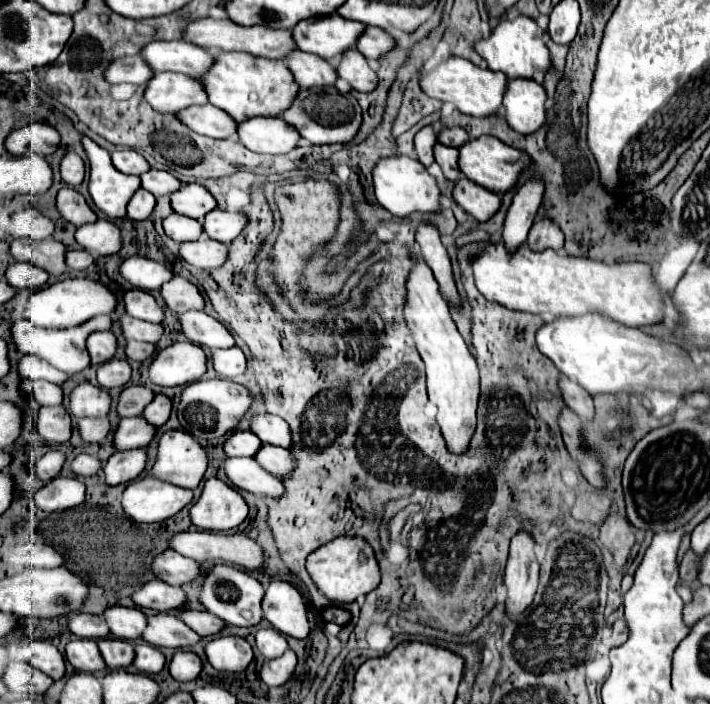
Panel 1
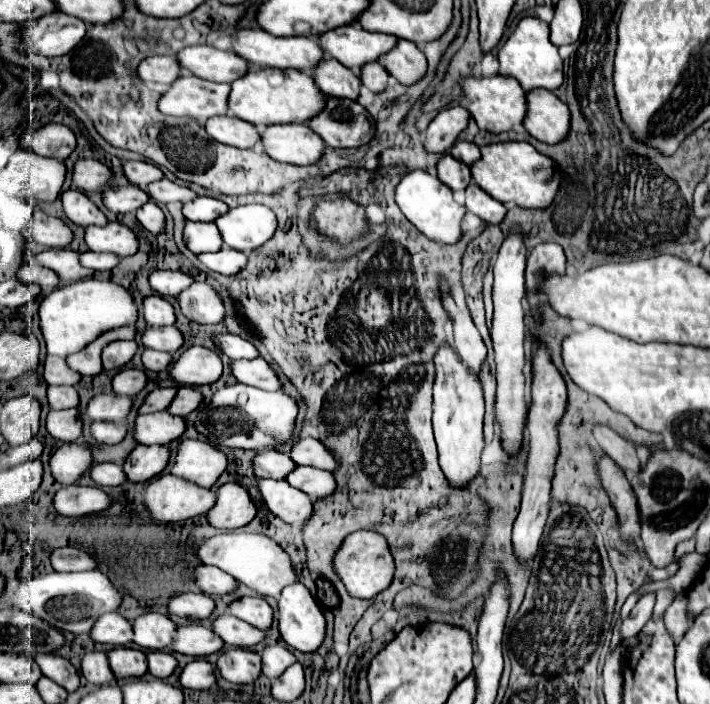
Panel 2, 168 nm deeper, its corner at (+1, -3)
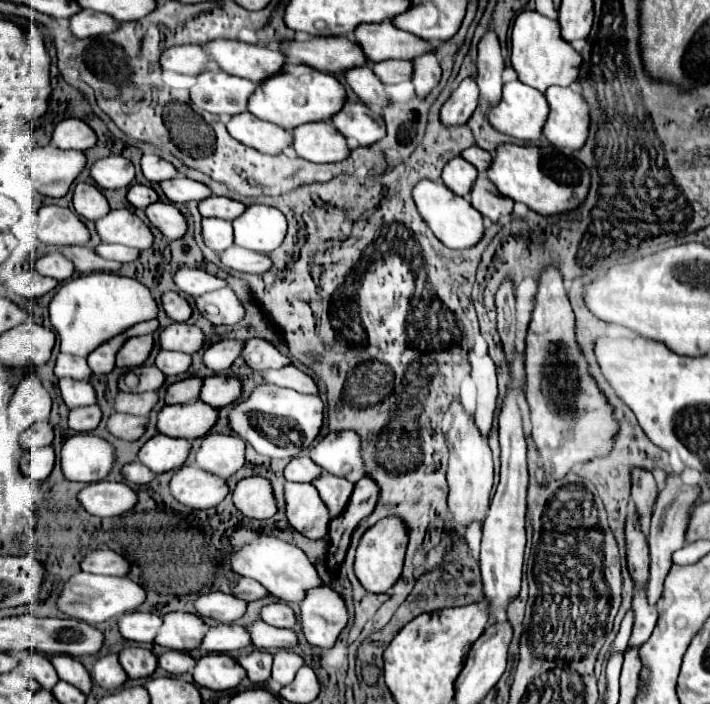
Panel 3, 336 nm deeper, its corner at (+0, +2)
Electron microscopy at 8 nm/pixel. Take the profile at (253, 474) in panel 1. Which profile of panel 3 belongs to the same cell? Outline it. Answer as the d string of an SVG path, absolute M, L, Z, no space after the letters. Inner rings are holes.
M284 482L284 500L290 526L294 526L306 538L326 538L330 516L312 484Z

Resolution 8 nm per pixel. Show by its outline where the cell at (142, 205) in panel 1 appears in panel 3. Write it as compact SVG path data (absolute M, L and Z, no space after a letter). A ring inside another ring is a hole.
M154 202L154 204L150 204L146 208L146 216L168 240L182 238L184 232L186 232L184 216L170 202Z

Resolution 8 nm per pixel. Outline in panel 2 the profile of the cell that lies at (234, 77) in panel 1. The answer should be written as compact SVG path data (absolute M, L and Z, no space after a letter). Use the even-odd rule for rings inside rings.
M249 67L247 75L231 83L229 111L231 115L249 121L253 125L279 125L279 123L309 123L325 107L327 97L315 85L313 77L297 69L255 69Z

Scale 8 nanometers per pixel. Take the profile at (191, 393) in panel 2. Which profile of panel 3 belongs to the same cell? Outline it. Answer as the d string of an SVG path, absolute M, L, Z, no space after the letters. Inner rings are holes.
M226 376L204 378L198 398L212 408L228 406L240 398L240 382L236 378L226 378Z

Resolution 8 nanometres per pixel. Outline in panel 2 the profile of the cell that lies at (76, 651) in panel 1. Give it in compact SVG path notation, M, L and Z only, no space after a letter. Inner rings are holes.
M103 651L87 653L87 655L83 657L81 671L83 671L83 677L85 677L89 683L97 685L97 687L115 681L115 675L113 675L113 671L111 671L111 667L109 667L107 653L103 653Z

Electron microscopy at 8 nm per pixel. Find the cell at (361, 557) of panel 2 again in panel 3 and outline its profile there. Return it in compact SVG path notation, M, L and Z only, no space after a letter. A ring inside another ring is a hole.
M384 518L376 526L368 528L364 536L360 538L360 544L356 548L356 560L354 560L354 572L356 578L368 592L386 592L388 588L394 586L394 582L402 574L402 564L404 564L404 552L408 544L408 534L404 524L398 518Z

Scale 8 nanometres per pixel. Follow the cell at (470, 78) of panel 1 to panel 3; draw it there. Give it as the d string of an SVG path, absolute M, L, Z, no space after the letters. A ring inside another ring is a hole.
M508 82L502 88L502 98L486 110L488 122L502 134L530 142L542 136L542 126L548 116L548 104L542 92L522 84Z

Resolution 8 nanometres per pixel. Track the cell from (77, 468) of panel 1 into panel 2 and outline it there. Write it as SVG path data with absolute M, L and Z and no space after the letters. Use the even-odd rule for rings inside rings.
M95 463L91 467L91 477L101 487L105 487L105 485L123 485L127 481L127 475L125 475L123 467L115 465L115 463Z

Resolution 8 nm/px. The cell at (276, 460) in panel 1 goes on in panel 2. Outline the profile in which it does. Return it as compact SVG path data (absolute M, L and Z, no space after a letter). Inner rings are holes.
M297 467L295 473L291 473L291 477L287 477L287 481L289 481L289 485L305 491L313 501L331 497L337 489L337 481L335 481L333 473L315 469L315 467Z

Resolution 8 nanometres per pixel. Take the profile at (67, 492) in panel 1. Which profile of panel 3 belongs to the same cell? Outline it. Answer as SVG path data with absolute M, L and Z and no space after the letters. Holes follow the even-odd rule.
M92 482L84 486L76 500L92 516L120 516L136 504L136 492L124 482Z

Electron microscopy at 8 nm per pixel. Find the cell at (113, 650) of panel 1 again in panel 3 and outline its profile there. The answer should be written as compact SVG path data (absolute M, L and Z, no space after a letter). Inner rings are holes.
M124 648L118 658L130 678L148 678L156 670L156 656L146 648Z

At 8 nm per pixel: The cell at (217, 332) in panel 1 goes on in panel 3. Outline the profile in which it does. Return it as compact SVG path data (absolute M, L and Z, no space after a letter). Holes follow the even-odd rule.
M250 338L244 342L242 358L252 370L264 370L264 368L282 368L290 364L290 358L282 356L270 342L262 338Z

